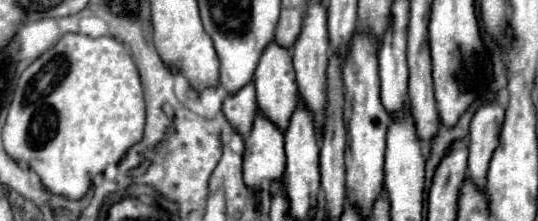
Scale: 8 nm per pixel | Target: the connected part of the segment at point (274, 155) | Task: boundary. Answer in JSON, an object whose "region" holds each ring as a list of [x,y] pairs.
{"region":[[[257,112],[251,134],[245,138],[243,178],[253,190],[265,188],[271,180],[279,180],[285,172],[285,140],[267,116]]]}

